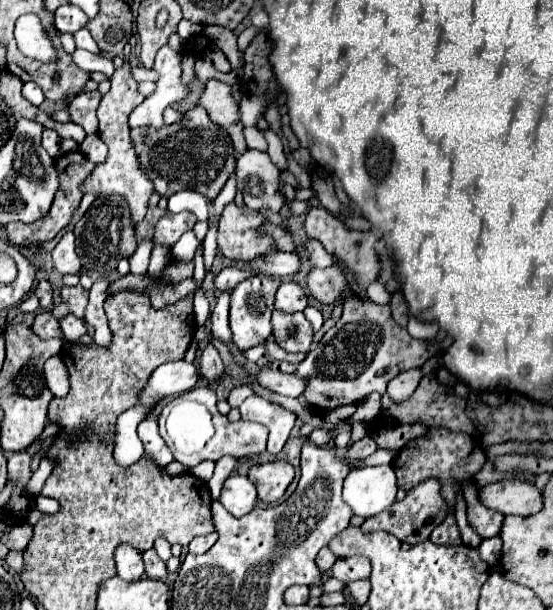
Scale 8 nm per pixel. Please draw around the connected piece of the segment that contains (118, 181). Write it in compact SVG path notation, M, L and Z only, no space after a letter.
M125 61L125 67L117 69L111 77L111 91L107 95L103 95L101 105L97 109L97 117L99 117L99 137L105 141L105 145L109 147L109 157L103 165L97 165L93 175L87 177L83 191L89 193L97 193L97 197L105 197L111 193L119 193L127 199L129 209L131 209L131 217L135 223L139 223L145 217L147 211L147 203L149 197L153 195L153 181L145 175L145 171L141 169L139 161L137 161L137 153L133 147L133 141L129 137L129 115L131 111L143 103L143 95L137 89L137 81L131 77L130 63Z

